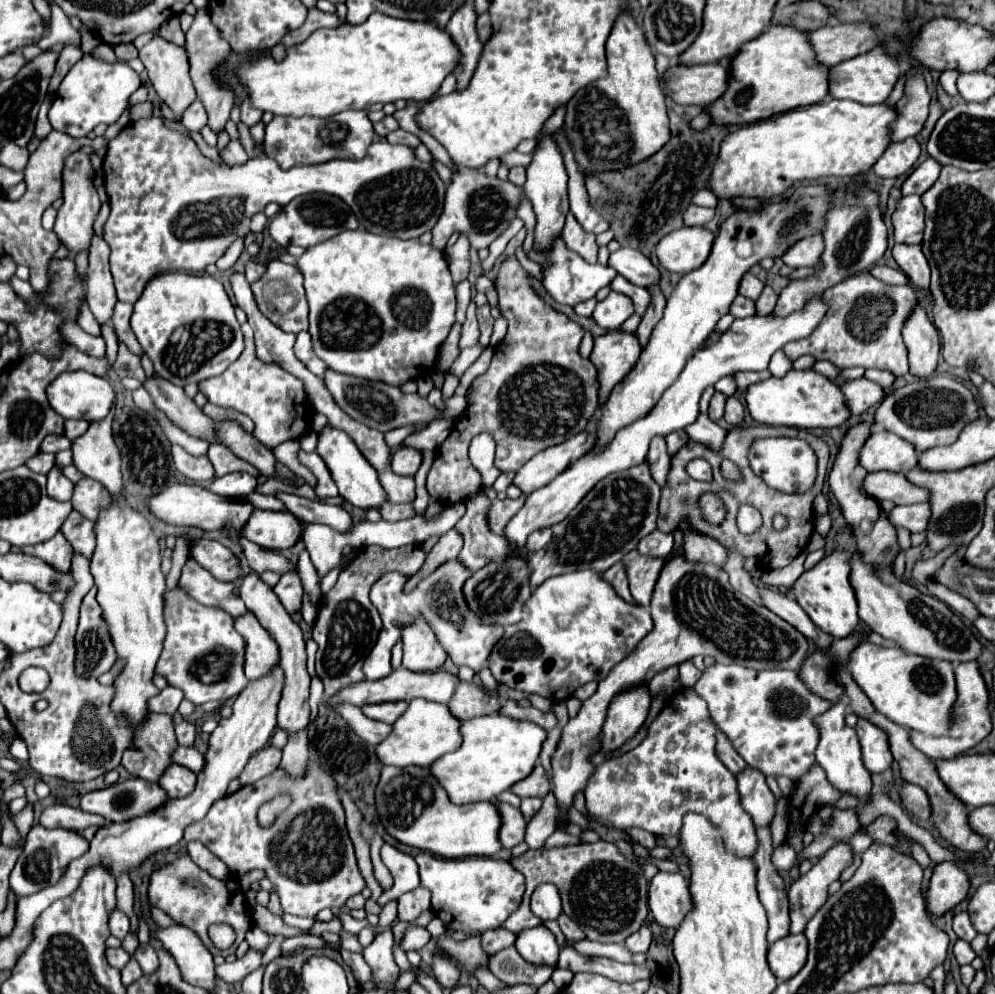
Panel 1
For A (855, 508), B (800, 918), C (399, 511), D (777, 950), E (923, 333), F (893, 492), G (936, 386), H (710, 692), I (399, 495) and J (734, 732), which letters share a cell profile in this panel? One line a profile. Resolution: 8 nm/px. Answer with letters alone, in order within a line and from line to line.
A
B
C
D
E
F
G
H J
I

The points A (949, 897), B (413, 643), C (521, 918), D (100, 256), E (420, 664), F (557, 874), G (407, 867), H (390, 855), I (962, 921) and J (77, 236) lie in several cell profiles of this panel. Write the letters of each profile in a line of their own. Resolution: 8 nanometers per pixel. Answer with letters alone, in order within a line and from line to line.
A
B E
C F
D
G H
I
J

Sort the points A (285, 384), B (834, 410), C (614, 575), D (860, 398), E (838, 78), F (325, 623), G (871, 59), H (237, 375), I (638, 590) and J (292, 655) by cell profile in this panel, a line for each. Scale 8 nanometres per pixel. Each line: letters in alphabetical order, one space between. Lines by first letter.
A H
B
C
D
E G
F
I
J

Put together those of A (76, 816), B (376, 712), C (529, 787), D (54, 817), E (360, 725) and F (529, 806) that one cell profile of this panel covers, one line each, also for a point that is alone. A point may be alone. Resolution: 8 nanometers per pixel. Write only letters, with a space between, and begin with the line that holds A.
A D
B
C
E
F

